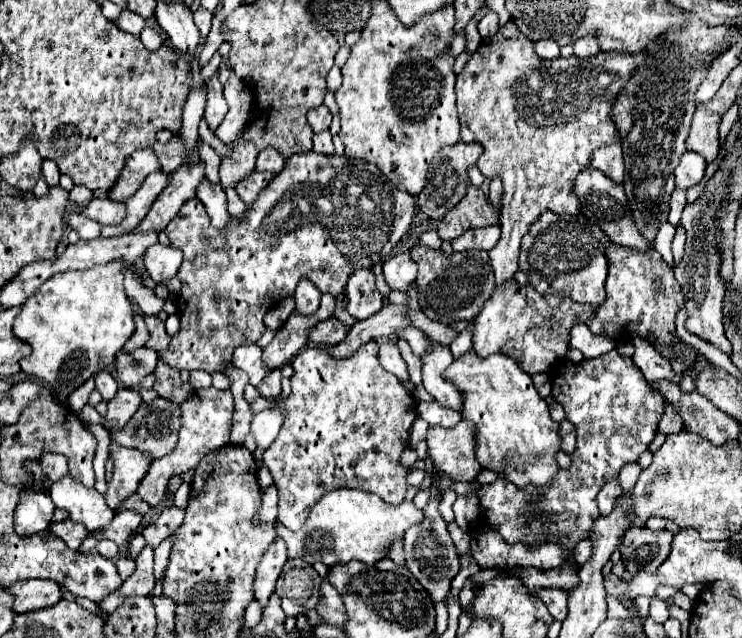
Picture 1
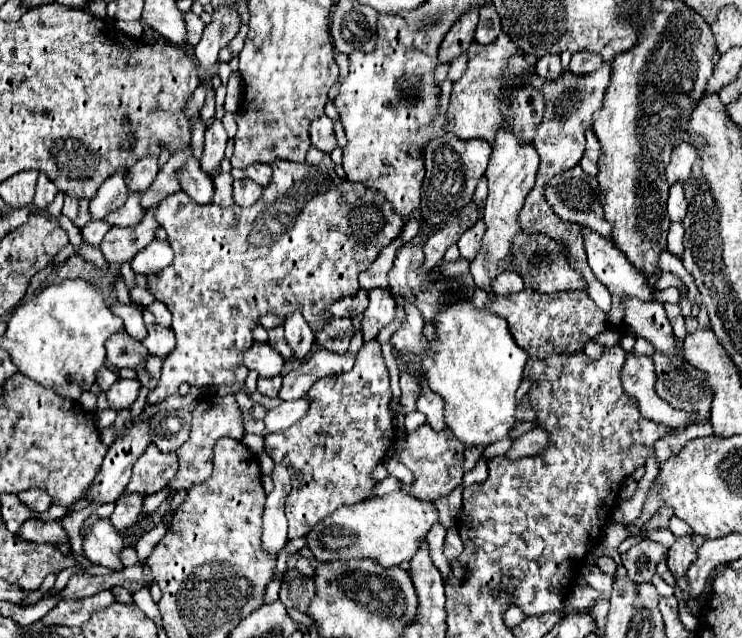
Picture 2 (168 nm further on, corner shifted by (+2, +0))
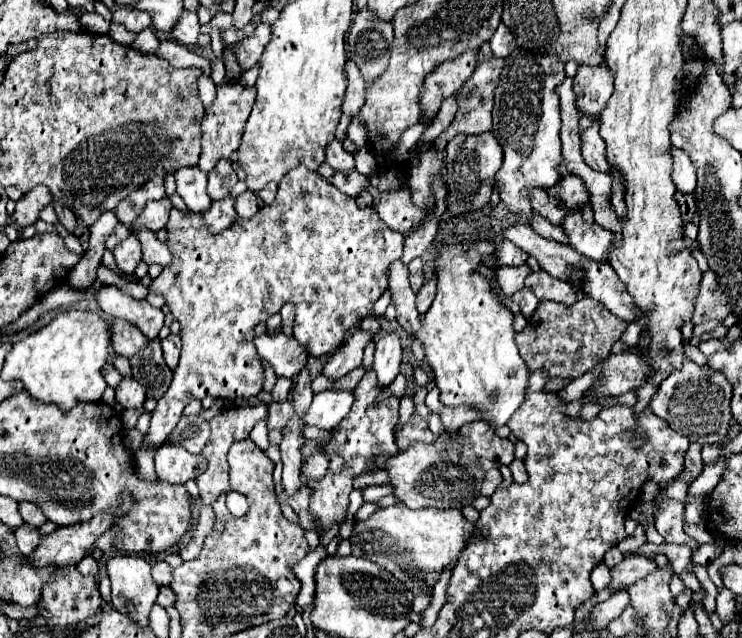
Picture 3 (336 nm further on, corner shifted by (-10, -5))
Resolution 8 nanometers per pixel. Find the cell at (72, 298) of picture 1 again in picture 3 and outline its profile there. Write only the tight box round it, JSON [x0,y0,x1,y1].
[2,310,110,412]

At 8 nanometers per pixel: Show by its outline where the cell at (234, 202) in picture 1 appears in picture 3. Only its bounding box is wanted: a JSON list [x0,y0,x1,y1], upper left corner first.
[202,196,238,234]

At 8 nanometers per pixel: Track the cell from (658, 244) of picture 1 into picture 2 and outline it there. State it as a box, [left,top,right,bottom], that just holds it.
[655,272,688,296]

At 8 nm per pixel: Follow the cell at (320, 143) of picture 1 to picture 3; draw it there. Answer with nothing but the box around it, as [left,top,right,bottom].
[318,164,368,200]

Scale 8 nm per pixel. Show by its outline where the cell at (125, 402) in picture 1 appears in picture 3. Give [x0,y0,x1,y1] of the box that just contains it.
[116,378,146,408]

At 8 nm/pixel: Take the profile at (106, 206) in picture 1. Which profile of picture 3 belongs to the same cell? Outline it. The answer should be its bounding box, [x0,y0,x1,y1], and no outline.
[132,198,174,232]

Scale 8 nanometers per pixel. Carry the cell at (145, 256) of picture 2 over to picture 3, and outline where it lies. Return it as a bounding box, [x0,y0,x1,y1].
[132,228,172,264]

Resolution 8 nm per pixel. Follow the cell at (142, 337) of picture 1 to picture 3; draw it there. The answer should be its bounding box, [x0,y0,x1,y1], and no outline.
[96,286,164,340]

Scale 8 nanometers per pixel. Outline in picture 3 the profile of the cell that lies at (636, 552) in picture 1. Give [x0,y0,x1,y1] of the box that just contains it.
[608,554,658,594]

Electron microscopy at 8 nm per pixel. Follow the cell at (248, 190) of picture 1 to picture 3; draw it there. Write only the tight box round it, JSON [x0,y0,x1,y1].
[236,190,258,218]

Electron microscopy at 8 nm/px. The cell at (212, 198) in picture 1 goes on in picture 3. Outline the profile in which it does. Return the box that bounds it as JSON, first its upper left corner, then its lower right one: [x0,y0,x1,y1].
[176,166,212,212]

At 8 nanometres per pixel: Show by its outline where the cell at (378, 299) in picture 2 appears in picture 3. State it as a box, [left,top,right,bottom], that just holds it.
[372,334,402,388]

